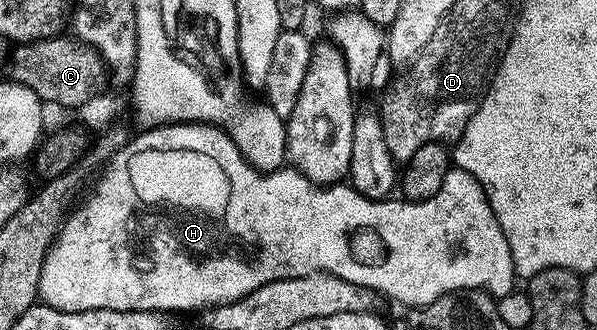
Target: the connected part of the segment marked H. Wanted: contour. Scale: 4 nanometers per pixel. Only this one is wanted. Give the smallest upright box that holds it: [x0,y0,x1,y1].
[40,124,515,314]

